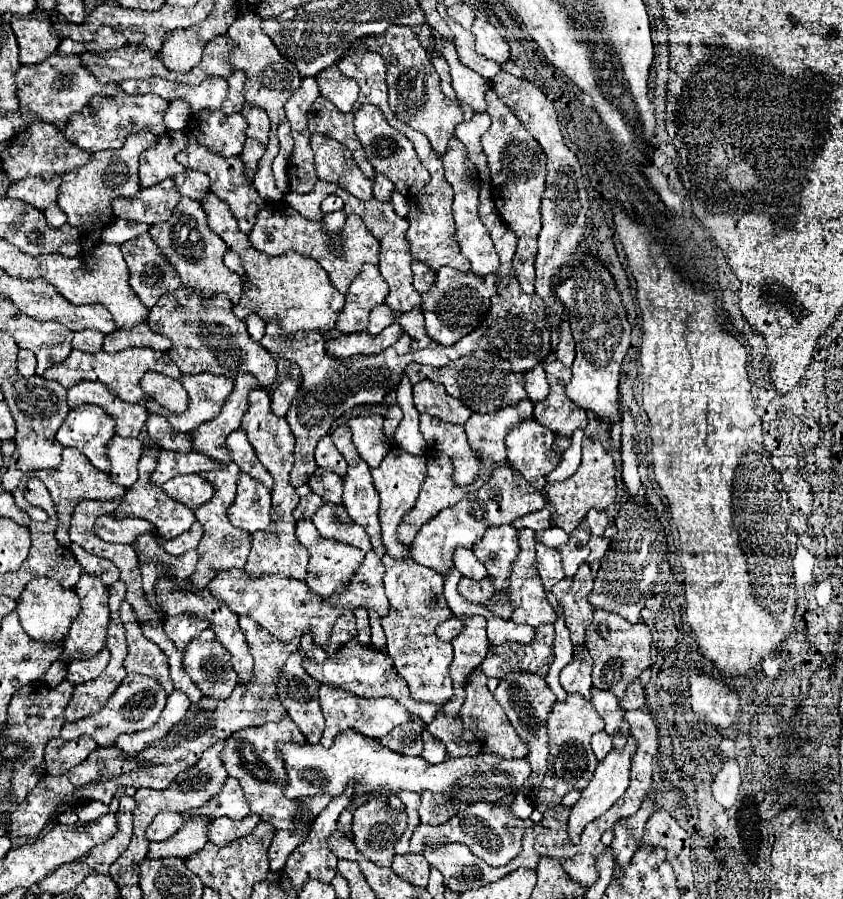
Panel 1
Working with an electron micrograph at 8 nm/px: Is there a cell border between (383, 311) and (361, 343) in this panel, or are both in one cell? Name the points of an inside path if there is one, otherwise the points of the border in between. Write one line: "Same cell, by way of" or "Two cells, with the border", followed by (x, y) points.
Two cells, with the border (366, 331), (370, 336), (378, 335), (380, 334), (380, 332), (384, 331), (384, 328), (387, 328), (390, 324), (393, 324), (396, 320)

